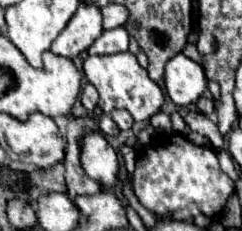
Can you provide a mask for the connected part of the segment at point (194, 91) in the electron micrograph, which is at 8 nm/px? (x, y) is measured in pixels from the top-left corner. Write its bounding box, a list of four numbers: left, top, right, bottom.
[164,53,208,105]

